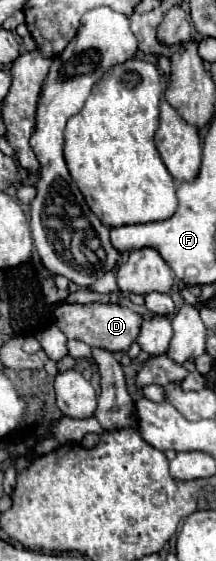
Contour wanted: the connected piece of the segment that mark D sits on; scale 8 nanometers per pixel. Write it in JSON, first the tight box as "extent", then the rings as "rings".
{"extent":[54,304,148,352],"rings":[[[60,304],[54,310],[56,326],[66,334],[66,338],[76,338],[86,342],[92,348],[106,348],[110,352],[128,350],[132,342],[136,342],[142,322],[148,320],[146,314],[140,314],[138,310],[132,310],[130,306],[122,304]]]}

